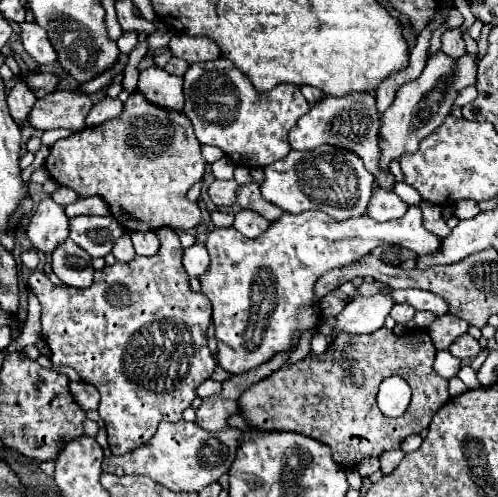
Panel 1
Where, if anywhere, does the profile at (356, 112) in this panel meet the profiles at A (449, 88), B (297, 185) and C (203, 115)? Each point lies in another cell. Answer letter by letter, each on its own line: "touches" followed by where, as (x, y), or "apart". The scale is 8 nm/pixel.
A: touches (378, 144)
B: touches (344, 149)
C: touches (294, 126)

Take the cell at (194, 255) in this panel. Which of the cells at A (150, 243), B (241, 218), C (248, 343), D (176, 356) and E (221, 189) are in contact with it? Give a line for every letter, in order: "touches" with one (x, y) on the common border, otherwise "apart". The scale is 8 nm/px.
A: apart
B: apart
C: touches (209, 261)
D: touches (183, 265)
E: apart

